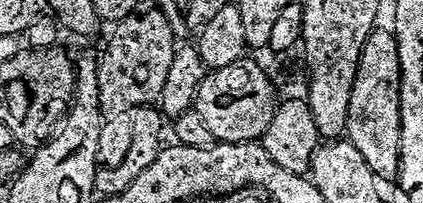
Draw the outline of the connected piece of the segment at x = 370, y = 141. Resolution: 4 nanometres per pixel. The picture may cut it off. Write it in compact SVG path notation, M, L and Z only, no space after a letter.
M383 25L376 26L375 30L369 33L369 37L363 42L361 49L361 57L357 65L357 73L353 81L353 93L349 93L349 117L347 118L346 138L350 139L353 145L357 145L357 150L361 152L361 157L365 157L365 161L369 164L369 169L373 169L373 173L380 181L398 180L399 166L402 157L402 73L401 73L401 57L399 56L399 39L395 35L394 30L383 28Z

